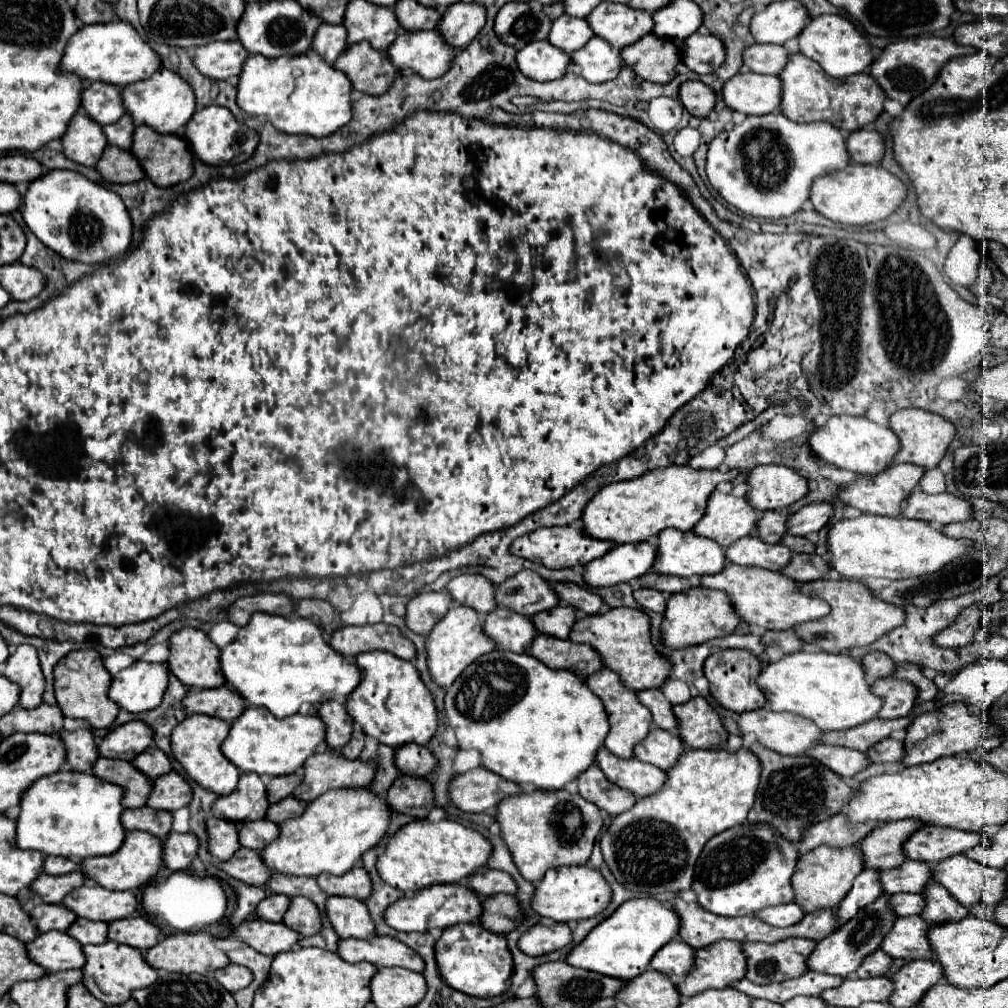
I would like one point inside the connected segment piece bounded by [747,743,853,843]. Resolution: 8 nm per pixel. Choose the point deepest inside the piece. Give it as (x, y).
(794, 792)

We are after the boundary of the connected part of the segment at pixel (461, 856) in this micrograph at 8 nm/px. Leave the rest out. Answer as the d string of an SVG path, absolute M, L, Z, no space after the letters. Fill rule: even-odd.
M411 821L403 825L385 845L383 855L377 857L377 873L379 877L403 891L405 895L415 893L423 887L437 883L459 883L461 879L475 873L479 867L487 863L491 855L491 843L479 835L477 831L463 827L455 821Z

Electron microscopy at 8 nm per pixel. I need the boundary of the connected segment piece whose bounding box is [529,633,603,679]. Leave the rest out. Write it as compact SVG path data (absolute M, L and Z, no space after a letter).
M541 633L533 639L529 655L533 655L551 669L567 669L581 679L603 667L601 657L589 645L571 643L569 639L545 637Z

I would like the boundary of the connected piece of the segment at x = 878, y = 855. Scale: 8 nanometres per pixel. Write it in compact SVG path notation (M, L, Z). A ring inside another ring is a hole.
M893 821L881 827L875 827L861 843L865 869L893 869L905 861L903 843L915 833L921 825L917 821Z

